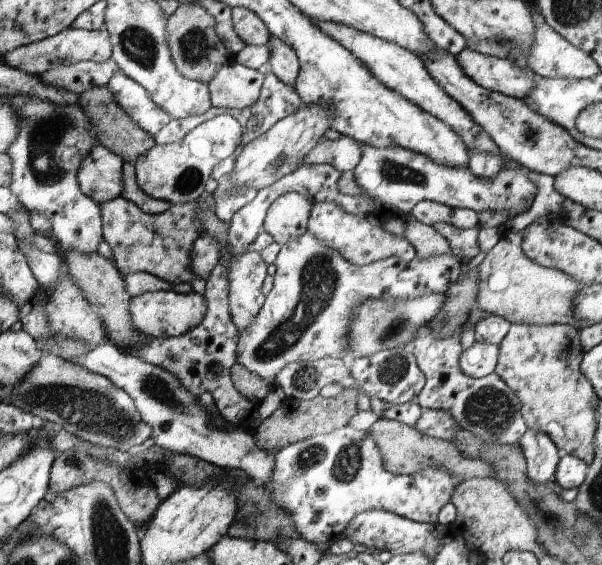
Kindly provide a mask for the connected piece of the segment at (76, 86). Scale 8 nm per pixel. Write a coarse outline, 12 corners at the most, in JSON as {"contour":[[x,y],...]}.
{"contour":[[110,57],[42,73],[48,84],[79,95],[106,87],[120,67]]}

